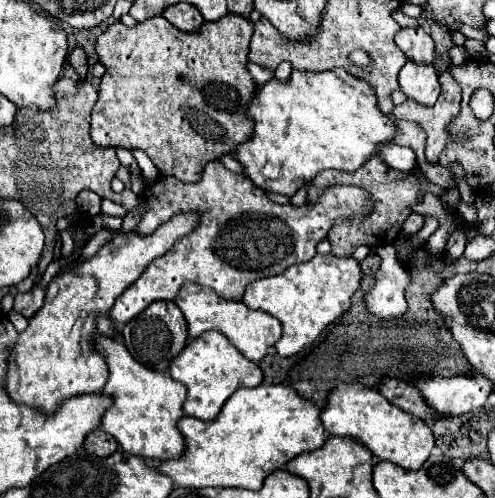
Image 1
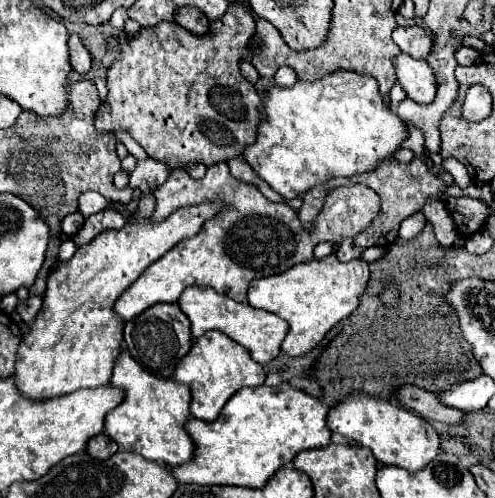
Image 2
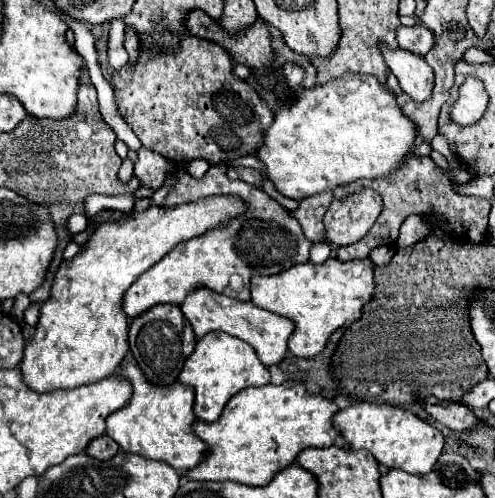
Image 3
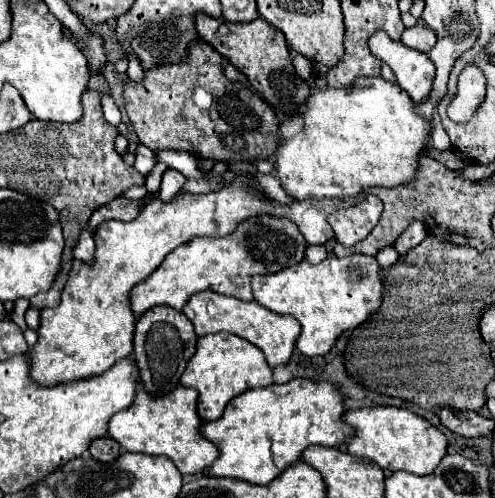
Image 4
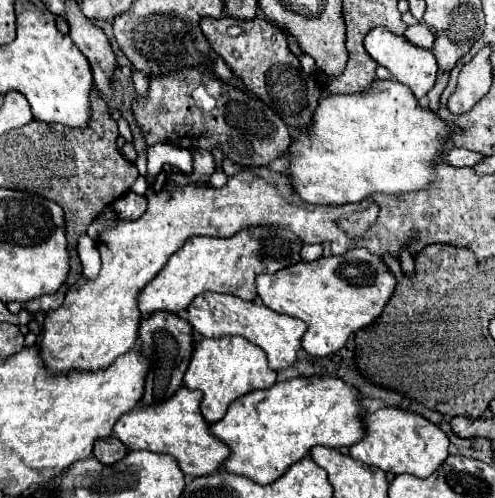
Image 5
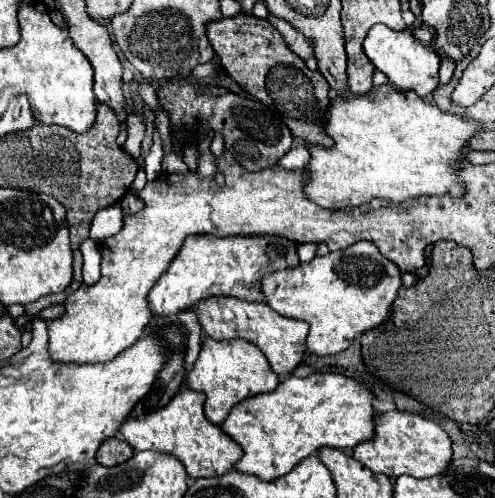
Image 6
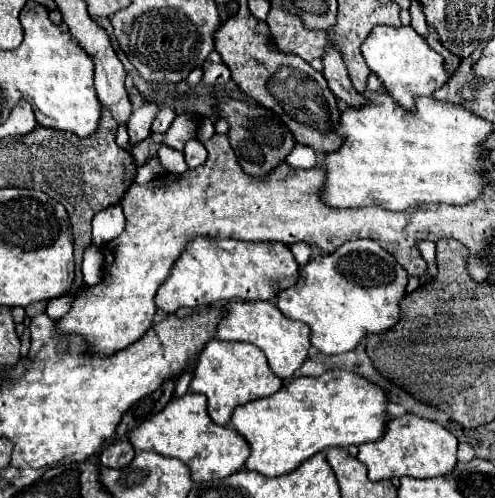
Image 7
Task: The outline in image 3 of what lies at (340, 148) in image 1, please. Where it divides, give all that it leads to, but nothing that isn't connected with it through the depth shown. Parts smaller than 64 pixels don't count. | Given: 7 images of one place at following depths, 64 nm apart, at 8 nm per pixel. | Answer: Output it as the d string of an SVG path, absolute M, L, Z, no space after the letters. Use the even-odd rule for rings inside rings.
M348 72L336 80L330 80L328 84L296 90L292 96L288 96L288 100L276 100L274 122L264 132L262 146L254 156L264 164L262 174L282 196L302 200L360 178L372 180L386 176L408 156L416 136L416 126L402 114L394 94L390 94L386 86L382 86L374 76Z

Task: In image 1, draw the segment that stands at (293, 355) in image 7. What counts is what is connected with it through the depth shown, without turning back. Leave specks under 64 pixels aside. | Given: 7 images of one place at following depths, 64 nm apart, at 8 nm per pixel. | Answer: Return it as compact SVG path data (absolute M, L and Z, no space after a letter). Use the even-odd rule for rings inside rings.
M194 282L184 284L180 288L180 294L174 298L174 302L176 302L176 306L180 306L180 310L186 318L190 338L198 338L202 332L208 332L208 330L218 330L240 350L242 356L246 356L252 362L260 362L266 356L268 348L272 348L274 342L282 334L280 322L276 318L272 318L270 314L266 314L262 310L250 310L242 302L220 298L214 290L202 288L200 284L194 284Z

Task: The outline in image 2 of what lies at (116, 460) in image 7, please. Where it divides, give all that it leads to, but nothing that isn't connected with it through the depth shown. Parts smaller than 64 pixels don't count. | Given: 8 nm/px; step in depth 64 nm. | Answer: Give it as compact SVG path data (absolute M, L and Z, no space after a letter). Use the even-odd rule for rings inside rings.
M98 434L98 436L94 436L92 440L88 440L86 450L88 450L90 456L100 458L100 460L106 460L106 458L110 458L110 456L118 450L118 444L116 444L110 436Z

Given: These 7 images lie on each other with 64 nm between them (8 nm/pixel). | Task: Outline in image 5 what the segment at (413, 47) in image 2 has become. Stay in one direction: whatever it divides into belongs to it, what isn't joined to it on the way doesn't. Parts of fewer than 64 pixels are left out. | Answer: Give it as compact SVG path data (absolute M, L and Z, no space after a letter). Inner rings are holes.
M420 23L409 26L404 32L404 36L406 36L406 40L410 44L416 44L420 48L428 48L430 50L432 44L434 44L434 34L432 34L427 26Z

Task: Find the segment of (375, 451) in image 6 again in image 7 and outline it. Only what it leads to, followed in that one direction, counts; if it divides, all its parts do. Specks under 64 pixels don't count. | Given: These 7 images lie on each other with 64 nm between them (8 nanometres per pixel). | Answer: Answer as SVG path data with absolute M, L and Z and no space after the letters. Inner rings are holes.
M404 414L386 422L384 436L376 442L358 446L358 460L368 468L370 480L390 480L390 478L432 478L448 474L456 464L458 440L438 422L420 418L416 414Z

